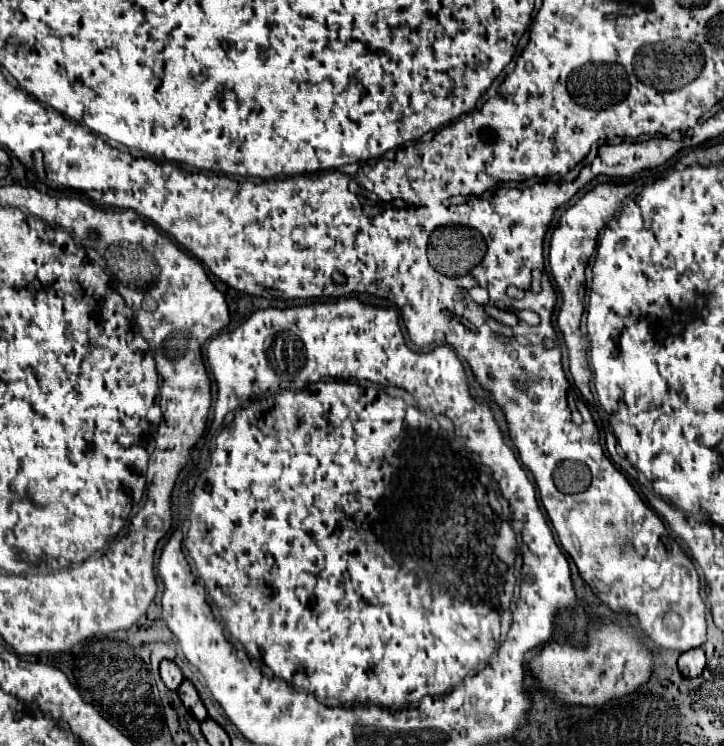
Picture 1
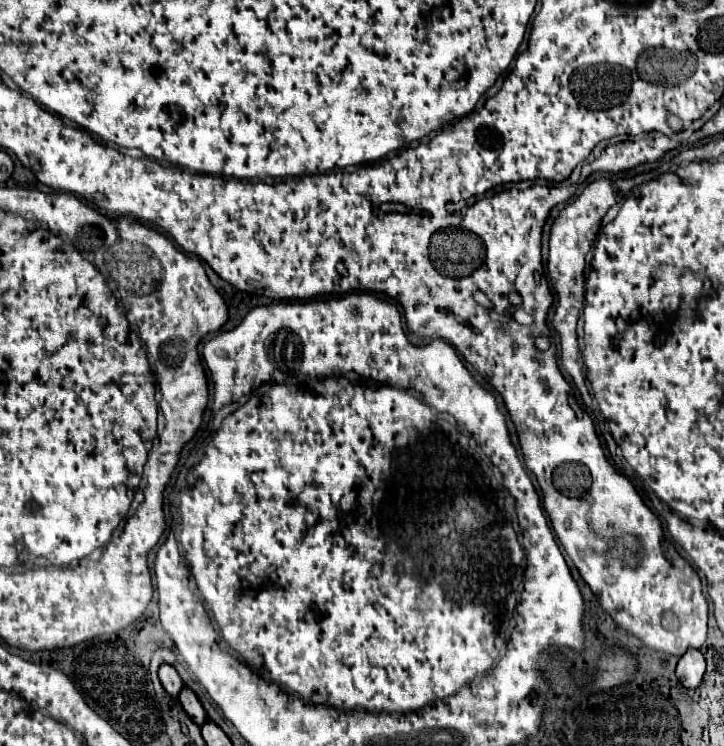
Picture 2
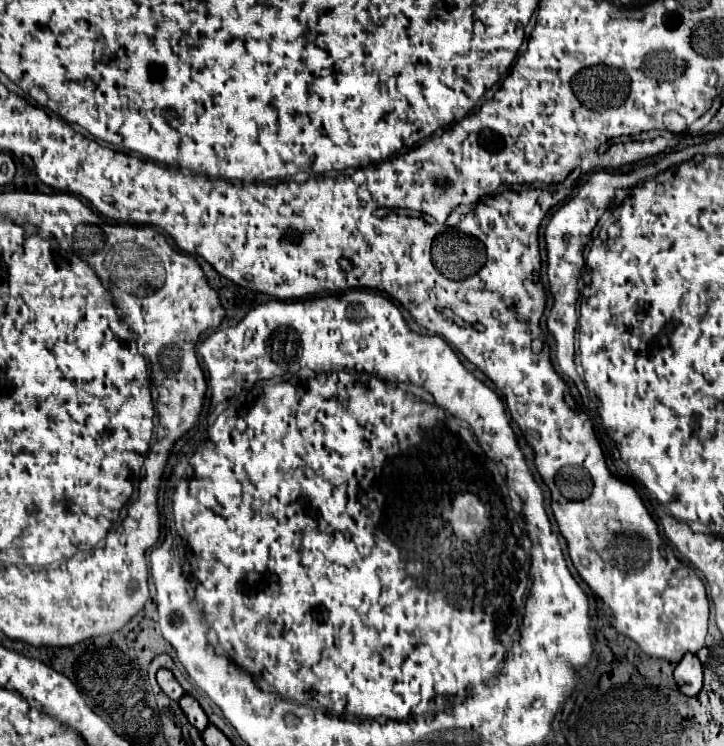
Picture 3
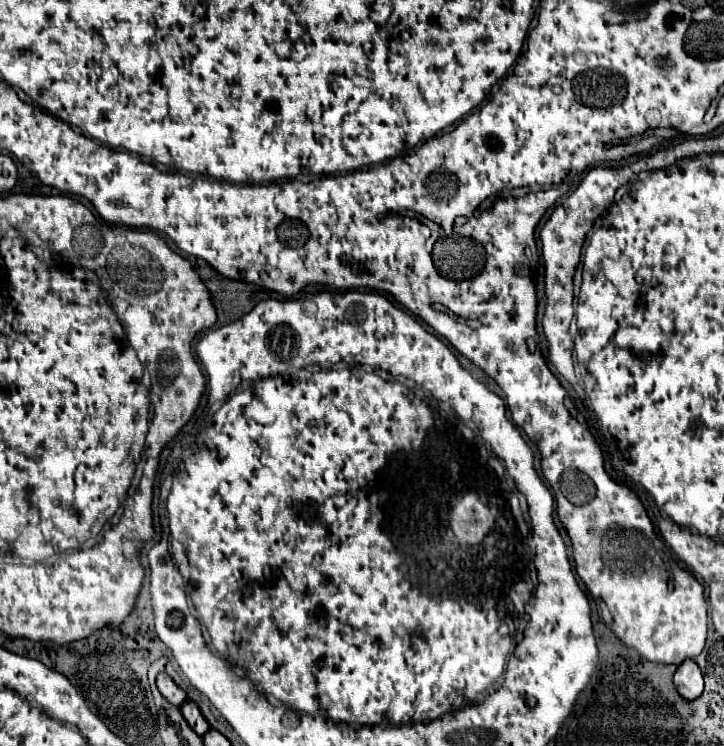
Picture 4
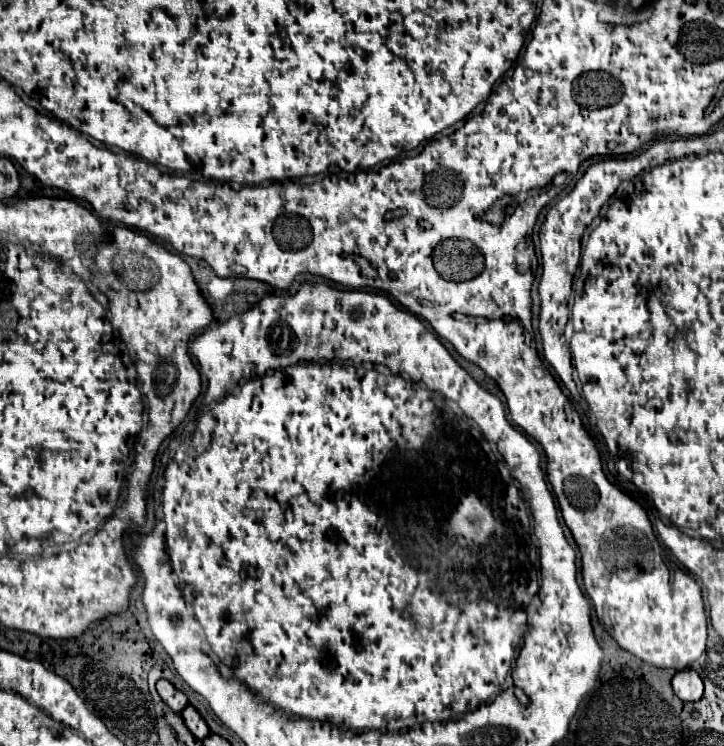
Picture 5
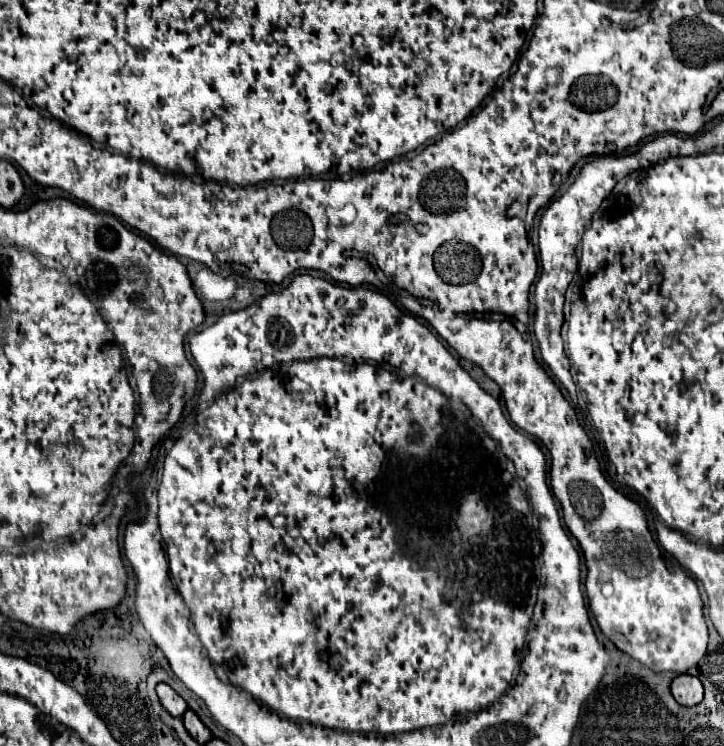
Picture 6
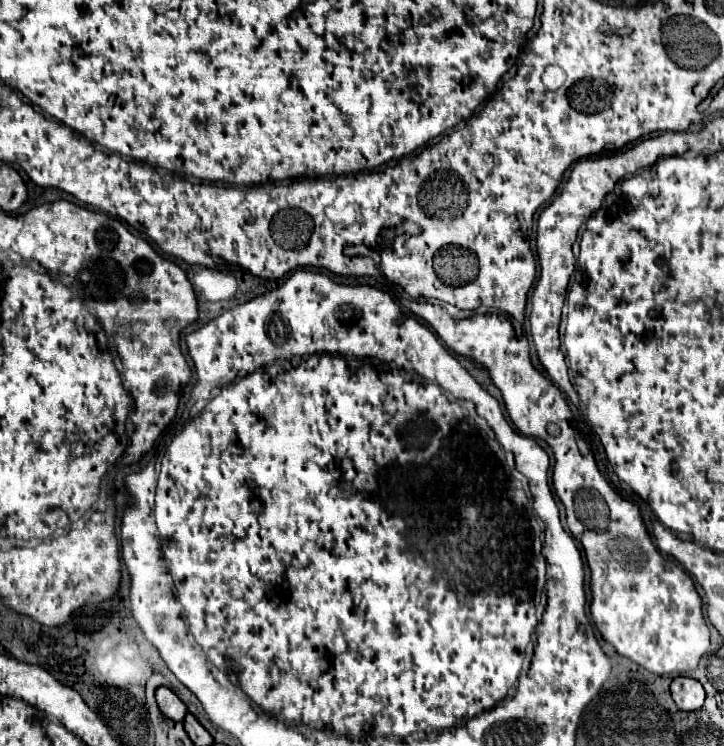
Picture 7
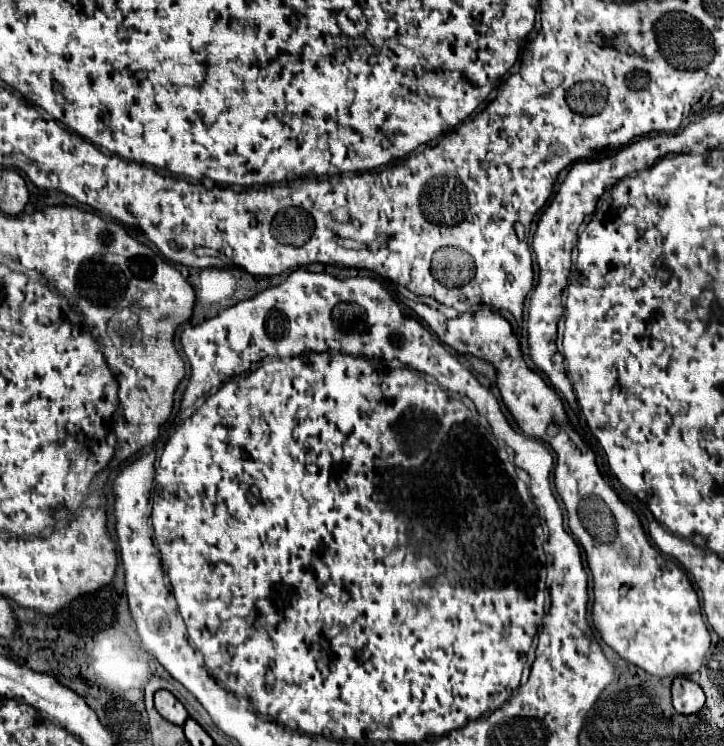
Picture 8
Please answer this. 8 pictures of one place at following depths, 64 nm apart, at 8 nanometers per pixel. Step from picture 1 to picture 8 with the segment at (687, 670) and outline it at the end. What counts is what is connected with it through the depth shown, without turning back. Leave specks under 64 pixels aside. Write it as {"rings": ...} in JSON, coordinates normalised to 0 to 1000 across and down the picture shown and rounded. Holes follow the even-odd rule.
{"rings":[[[931,909],[928,914],[928,941],[939,957],[961,957],[972,946],[970,922],[953,909]]]}

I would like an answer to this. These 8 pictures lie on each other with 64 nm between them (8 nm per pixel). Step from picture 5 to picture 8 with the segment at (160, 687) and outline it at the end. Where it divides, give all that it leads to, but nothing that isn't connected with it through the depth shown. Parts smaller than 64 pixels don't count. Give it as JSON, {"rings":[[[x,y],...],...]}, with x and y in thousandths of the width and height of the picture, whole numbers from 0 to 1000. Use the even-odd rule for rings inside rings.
{"rings":[[[218,925],[213,930],[213,941],[215,941],[215,952],[221,954],[221,960],[227,960],[229,965],[235,965],[238,971],[246,971],[251,973],[254,965],[260,962],[260,954],[257,949],[249,944],[249,938],[235,930],[232,925]]]}

